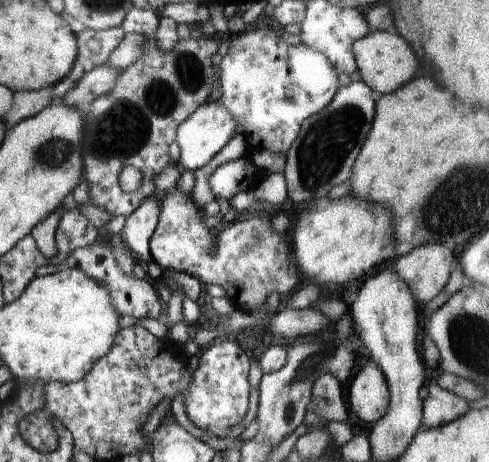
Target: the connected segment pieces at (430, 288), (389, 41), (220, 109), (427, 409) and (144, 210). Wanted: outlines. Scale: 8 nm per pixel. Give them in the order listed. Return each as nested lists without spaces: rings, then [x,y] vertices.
[[[424,243],[403,249],[396,260],[396,274],[408,286],[418,304],[426,304],[446,286],[454,262],[452,248],[443,244]]]
[[[373,30],[368,36],[356,40],[352,44],[352,50],[363,82],[370,90],[383,95],[390,94],[398,90],[402,84],[406,84],[418,68],[418,60],[414,52],[410,52],[408,44],[398,34],[374,32]]]
[[[208,102],[198,107],[176,131],[176,144],[180,148],[180,158],[178,163],[190,172],[200,170],[202,166],[206,166],[232,138],[236,136],[236,120],[232,118],[232,114],[220,104],[220,102]]]
[[[439,384],[430,386],[430,396],[423,399],[422,426],[438,428],[464,416],[470,410],[468,401],[440,388]]]
[[[153,195],[146,198],[134,212],[127,216],[123,230],[121,230],[122,242],[142,262],[151,262],[150,238],[156,230],[160,216],[160,198]]]

